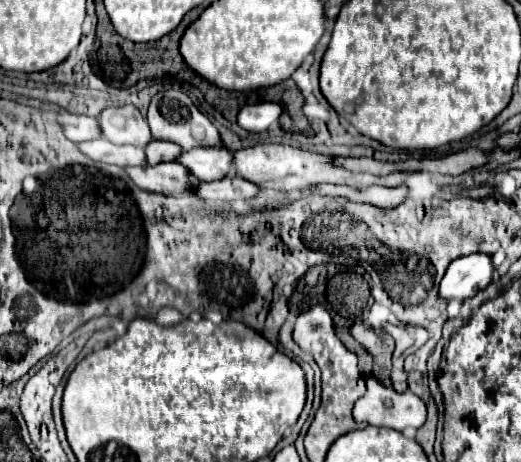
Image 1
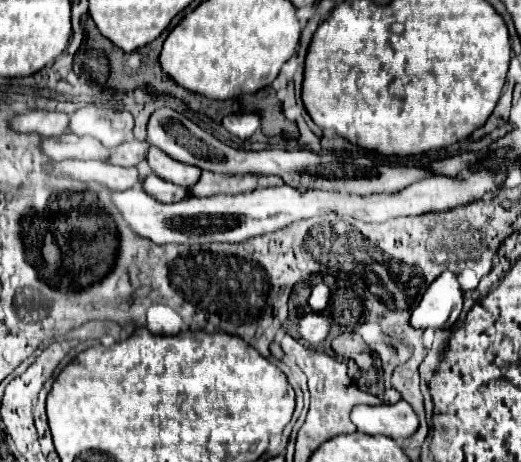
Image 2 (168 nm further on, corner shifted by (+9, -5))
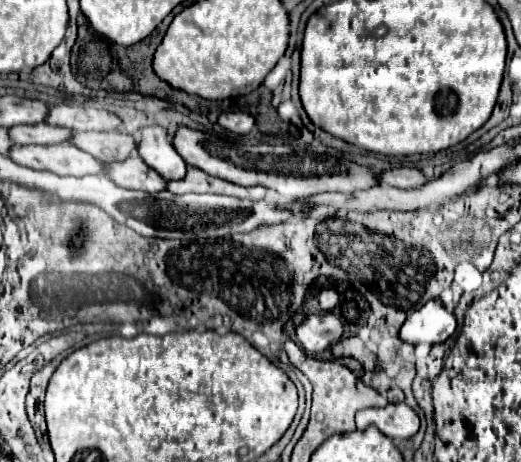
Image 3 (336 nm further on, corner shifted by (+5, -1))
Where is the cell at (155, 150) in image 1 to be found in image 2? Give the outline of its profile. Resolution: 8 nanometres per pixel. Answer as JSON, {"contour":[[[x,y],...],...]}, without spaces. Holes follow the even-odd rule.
{"contour":[[[138,139],[126,141],[116,149],[116,153],[112,153],[110,163],[120,165],[120,167],[134,167],[146,161],[146,147],[150,147],[148,141],[138,141]]]}

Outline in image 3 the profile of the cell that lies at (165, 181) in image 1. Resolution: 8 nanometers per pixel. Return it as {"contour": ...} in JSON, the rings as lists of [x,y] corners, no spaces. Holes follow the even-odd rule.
{"contour":[[[62,143],[62,145],[30,145],[30,147],[12,147],[10,159],[14,163],[38,169],[38,171],[52,171],[56,175],[98,175],[104,173],[104,163],[94,159],[90,153]]]}

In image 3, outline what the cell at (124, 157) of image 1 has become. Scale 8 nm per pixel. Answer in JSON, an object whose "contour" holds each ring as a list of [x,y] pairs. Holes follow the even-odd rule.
{"contour":[[[36,123],[36,125],[10,127],[8,135],[16,145],[54,145],[54,143],[68,143],[72,131],[48,123]]]}

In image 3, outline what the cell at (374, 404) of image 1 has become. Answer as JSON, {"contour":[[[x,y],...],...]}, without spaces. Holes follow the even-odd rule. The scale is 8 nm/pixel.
{"contour":[[[398,403],[398,405],[372,407],[372,409],[358,411],[356,425],[358,429],[366,429],[368,425],[374,425],[392,441],[402,441],[416,435],[420,427],[420,419],[416,411],[410,409],[406,403]]]}

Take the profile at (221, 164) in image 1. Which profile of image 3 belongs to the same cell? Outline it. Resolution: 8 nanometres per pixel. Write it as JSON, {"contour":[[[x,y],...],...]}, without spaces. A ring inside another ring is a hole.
{"contour":[[[144,127],[138,141],[138,153],[148,167],[158,171],[166,181],[186,175],[186,161],[174,151],[172,139],[164,127]]]}

